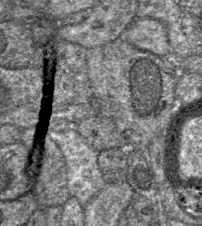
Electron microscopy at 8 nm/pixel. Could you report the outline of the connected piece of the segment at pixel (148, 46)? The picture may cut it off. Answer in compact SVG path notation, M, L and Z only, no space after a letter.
M136 18L123 37L138 49L160 57L172 57L166 25L153 18Z

